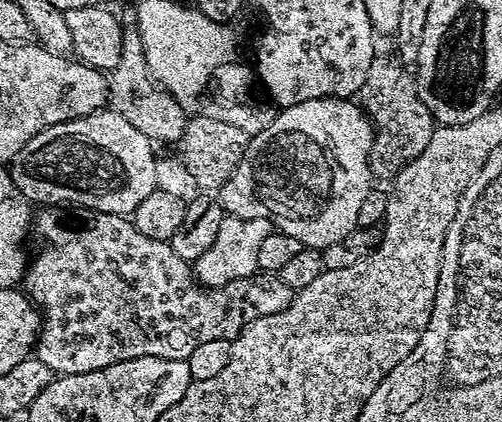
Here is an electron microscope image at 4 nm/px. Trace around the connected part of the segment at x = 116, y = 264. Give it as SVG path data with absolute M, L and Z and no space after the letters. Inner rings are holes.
M43 205L42 210L33 215L32 230L35 235L42 237L42 251L38 255L29 259L24 275L24 293L35 306L38 307L42 316L42 329L38 332L36 343L36 356L52 368L55 375L63 374L83 374L84 372L96 372L108 368L112 364L120 364L124 360L136 360L140 356L156 356L157 358L180 358L188 359L200 344L205 344L207 340L220 340L229 338L231 340L238 337L238 333L252 320L260 320L260 316L272 316L276 312L284 312L288 304L292 304L295 291L284 284L284 280L278 278L274 272L255 272L232 280L223 286L204 286L198 281L191 263L180 260L176 252L172 252L169 242L152 240L144 236L134 227L133 221L129 217L121 214L101 214L98 210L87 210L85 208L67 208L65 205L48 206Z

